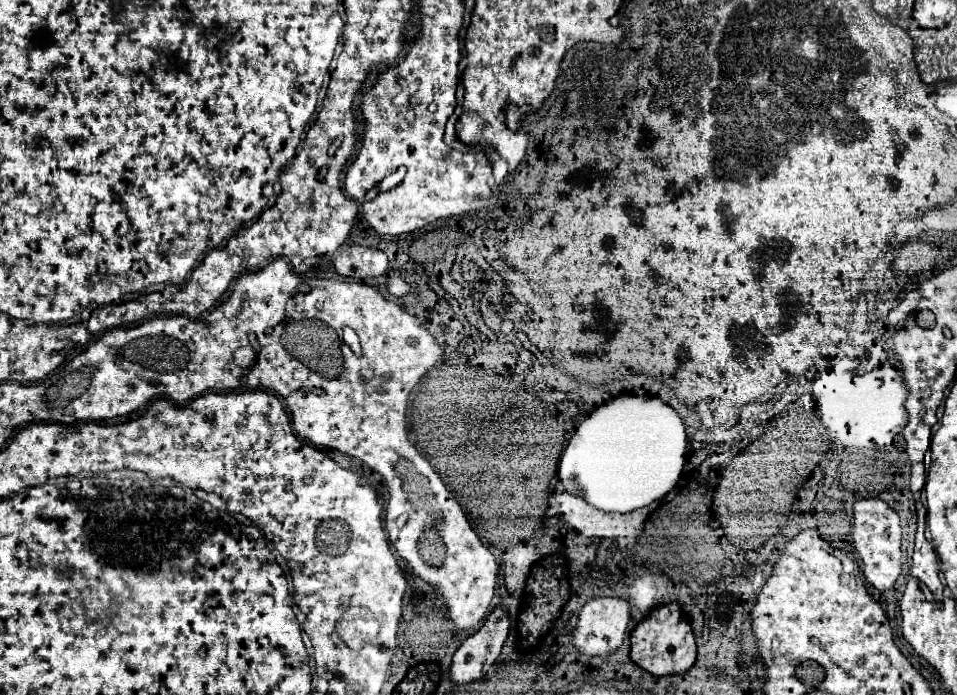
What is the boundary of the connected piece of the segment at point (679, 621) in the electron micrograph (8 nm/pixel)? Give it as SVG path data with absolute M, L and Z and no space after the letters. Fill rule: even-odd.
M678 602L656 606L632 632L630 658L654 676L688 672L696 660L696 638L688 614Z

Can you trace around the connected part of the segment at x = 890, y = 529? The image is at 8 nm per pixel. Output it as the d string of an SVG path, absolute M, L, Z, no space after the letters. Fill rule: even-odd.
M878 496L870 498L860 498L854 502L854 530L852 530L852 542L856 552L860 554L864 562L864 576L866 580L878 588L878 590L888 590L894 586L896 578L902 572L902 562L900 562L900 540L902 540L902 530L900 530L900 516Z

